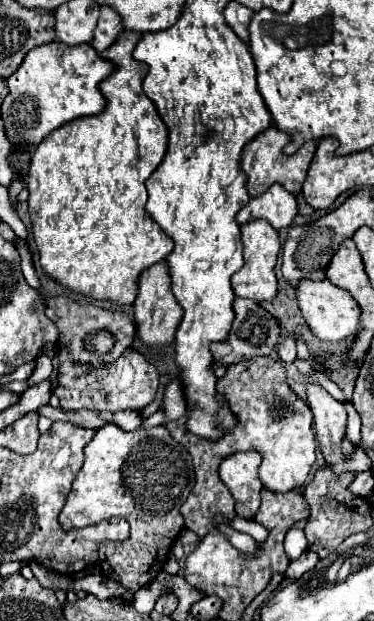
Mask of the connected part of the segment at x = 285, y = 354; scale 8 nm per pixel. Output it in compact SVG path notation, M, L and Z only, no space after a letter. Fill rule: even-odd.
M286 337L278 345L278 355L280 355L280 361L284 361L284 363L292 363L296 359L296 343L292 337Z

